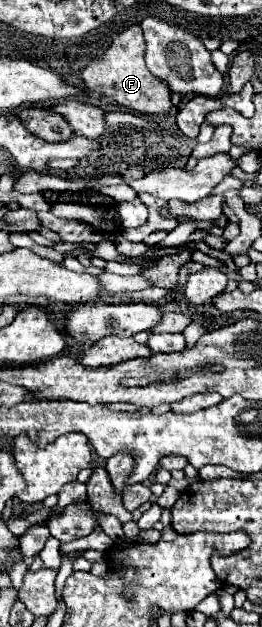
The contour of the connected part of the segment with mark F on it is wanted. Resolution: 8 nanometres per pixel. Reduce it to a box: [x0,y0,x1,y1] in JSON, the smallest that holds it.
[83,24,171,114]

